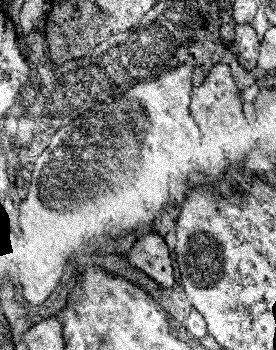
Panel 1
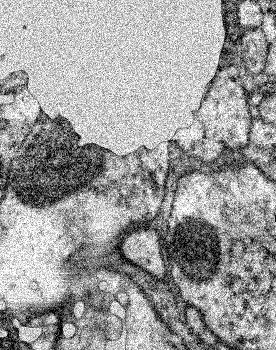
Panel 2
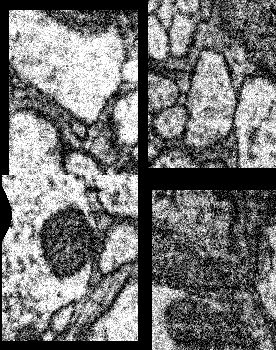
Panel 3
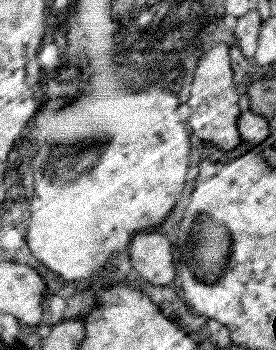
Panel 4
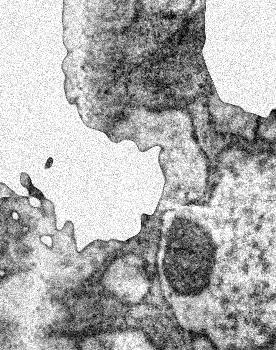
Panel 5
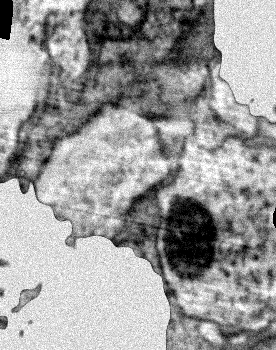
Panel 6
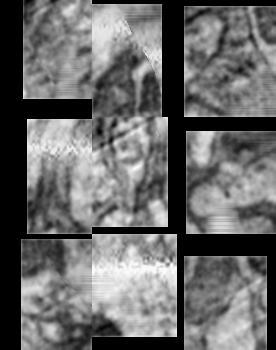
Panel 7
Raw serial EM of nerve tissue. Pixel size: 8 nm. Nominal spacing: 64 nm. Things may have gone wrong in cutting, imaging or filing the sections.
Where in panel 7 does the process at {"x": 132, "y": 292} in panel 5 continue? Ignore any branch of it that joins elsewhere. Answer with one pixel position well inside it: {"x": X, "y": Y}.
{"x": 275, "y": 178}

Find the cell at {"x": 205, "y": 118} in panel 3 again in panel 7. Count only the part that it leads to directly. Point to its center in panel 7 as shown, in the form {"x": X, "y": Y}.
{"x": 229, "y": 347}

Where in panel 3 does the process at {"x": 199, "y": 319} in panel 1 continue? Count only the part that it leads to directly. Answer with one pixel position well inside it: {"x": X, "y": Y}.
{"x": 61, "y": 320}

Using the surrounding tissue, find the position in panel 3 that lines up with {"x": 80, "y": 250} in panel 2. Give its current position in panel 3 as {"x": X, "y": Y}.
{"x": 49, "y": 87}

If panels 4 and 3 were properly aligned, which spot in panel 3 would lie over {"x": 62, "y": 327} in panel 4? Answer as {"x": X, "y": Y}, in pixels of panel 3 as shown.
{"x": 83, "y": 161}

